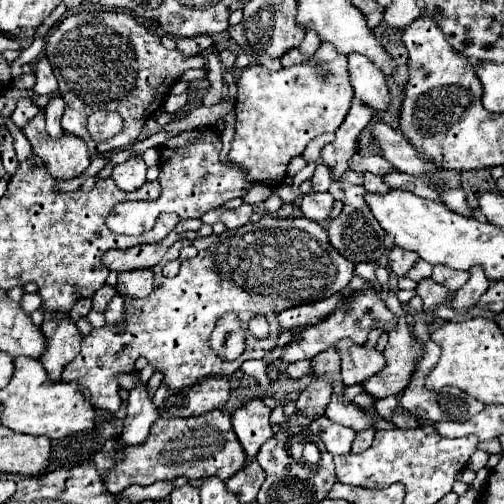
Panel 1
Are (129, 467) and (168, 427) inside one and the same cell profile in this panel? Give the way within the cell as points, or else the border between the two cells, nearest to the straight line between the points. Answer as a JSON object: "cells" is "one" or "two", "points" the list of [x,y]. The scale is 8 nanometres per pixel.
{"cells":"one","points":[[153,446]]}

